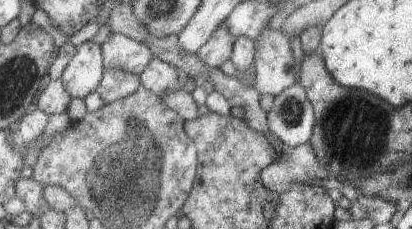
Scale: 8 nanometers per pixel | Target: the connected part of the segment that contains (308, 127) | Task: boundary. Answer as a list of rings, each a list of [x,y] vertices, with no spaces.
[[[295,82],[277,94],[267,116],[269,132],[275,134],[284,145],[296,147],[309,143],[315,128],[313,104],[307,98],[305,88]]]

